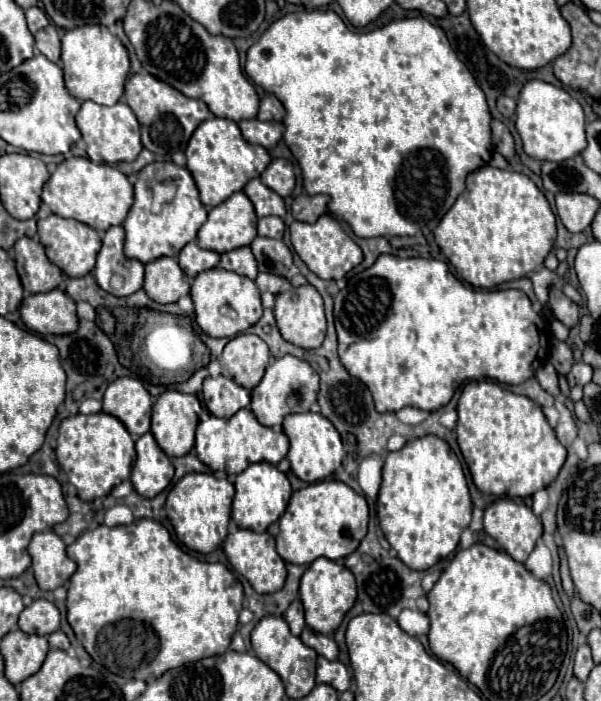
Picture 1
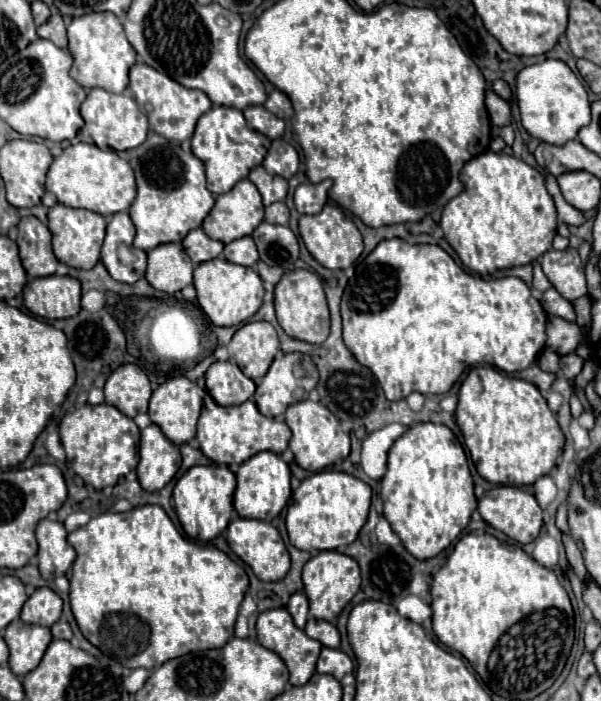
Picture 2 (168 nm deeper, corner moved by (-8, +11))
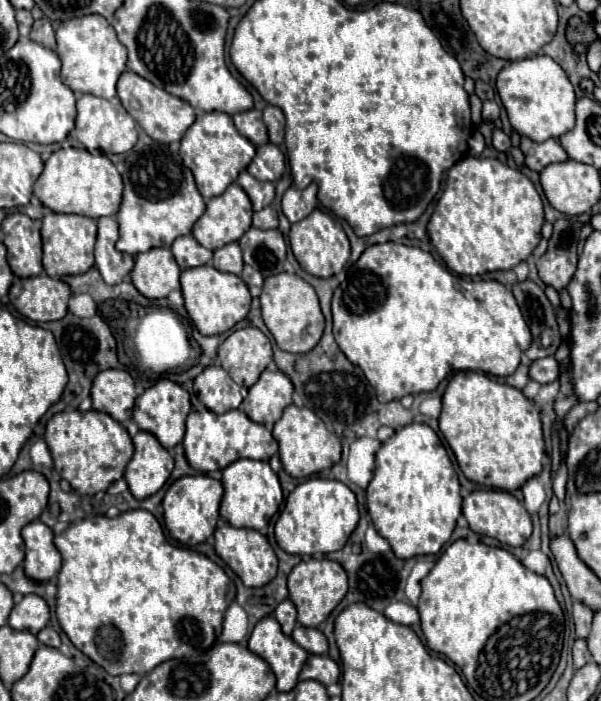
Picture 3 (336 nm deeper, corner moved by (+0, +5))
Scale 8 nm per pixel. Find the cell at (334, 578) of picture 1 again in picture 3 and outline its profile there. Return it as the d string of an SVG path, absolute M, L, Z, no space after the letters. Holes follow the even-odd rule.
M310 558L310 560L294 566L294 570L288 576L288 590L290 590L290 600L294 602L294 606L298 610L298 622L302 626L316 628L330 616L330 612L346 596L348 576L346 576L346 570L334 560Z

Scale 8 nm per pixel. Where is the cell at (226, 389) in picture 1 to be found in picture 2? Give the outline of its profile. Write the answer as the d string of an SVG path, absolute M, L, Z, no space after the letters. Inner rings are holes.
M214 362L206 372L206 388L220 406L238 406L246 402L256 386L242 374L234 362Z

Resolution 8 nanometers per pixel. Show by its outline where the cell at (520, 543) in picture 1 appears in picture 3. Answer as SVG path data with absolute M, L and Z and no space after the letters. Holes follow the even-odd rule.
M474 490L464 498L462 514L466 516L470 528L478 534L492 536L508 546L522 546L532 534L532 520L522 506L510 492L504 490Z

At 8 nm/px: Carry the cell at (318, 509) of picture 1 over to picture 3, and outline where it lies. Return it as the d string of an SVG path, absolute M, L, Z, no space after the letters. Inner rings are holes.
M310 478L298 484L286 498L284 512L276 520L276 542L288 554L318 554L340 550L358 524L356 494L338 480Z

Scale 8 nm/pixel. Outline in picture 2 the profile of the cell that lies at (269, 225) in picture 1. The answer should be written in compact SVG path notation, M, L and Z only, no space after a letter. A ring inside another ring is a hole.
M284 202L270 204L266 208L266 214L264 214L264 220L270 224L288 224L288 218L290 218L290 212L288 212Z

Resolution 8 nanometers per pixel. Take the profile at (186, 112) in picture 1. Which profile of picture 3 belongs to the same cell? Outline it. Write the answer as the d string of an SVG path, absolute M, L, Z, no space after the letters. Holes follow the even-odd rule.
M126 70L118 78L118 98L122 100L122 106L126 108L126 112L142 126L142 130L150 138L154 138L156 142L162 142L162 144L182 140L182 134L186 134L186 130L194 124L194 118L196 118L196 112L188 102L174 98L166 90L154 86L152 82L148 82L146 78L142 78L130 70Z

